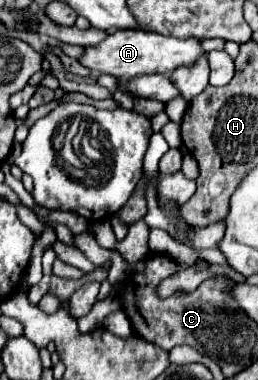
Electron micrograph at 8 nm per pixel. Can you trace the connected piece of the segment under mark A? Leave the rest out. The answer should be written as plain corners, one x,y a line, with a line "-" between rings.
127,29
127,31
113,31
99,45
85,47
83,55
79,57
79,63
91,71
107,73
121,81
127,81
131,77
147,73
171,75
179,65
191,65
199,55
203,55
203,49
201,41
197,39
175,39
159,35
155,31

